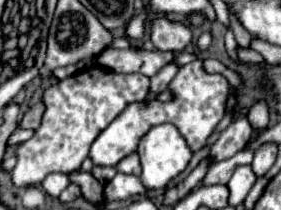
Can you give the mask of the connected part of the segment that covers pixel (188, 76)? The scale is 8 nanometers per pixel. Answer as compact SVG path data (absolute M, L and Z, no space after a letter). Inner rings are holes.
M195 59L179 69L179 73L169 83L171 99L169 101L135 101L129 103L109 125L99 133L91 145L91 159L95 165L115 167L123 157L133 153L141 137L155 125L171 123L179 129L181 137L187 141L191 151L199 151L207 145L217 123L227 113L227 79L219 73L207 73L203 69L203 59Z

